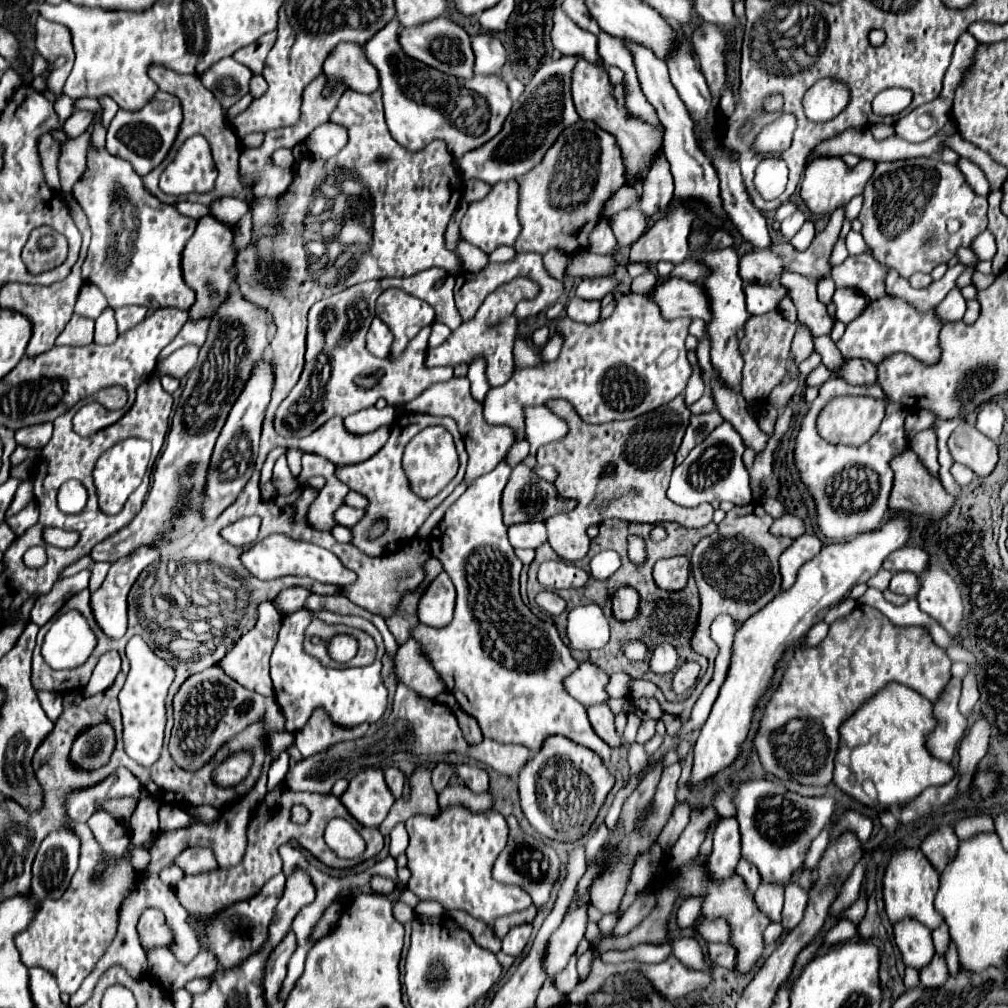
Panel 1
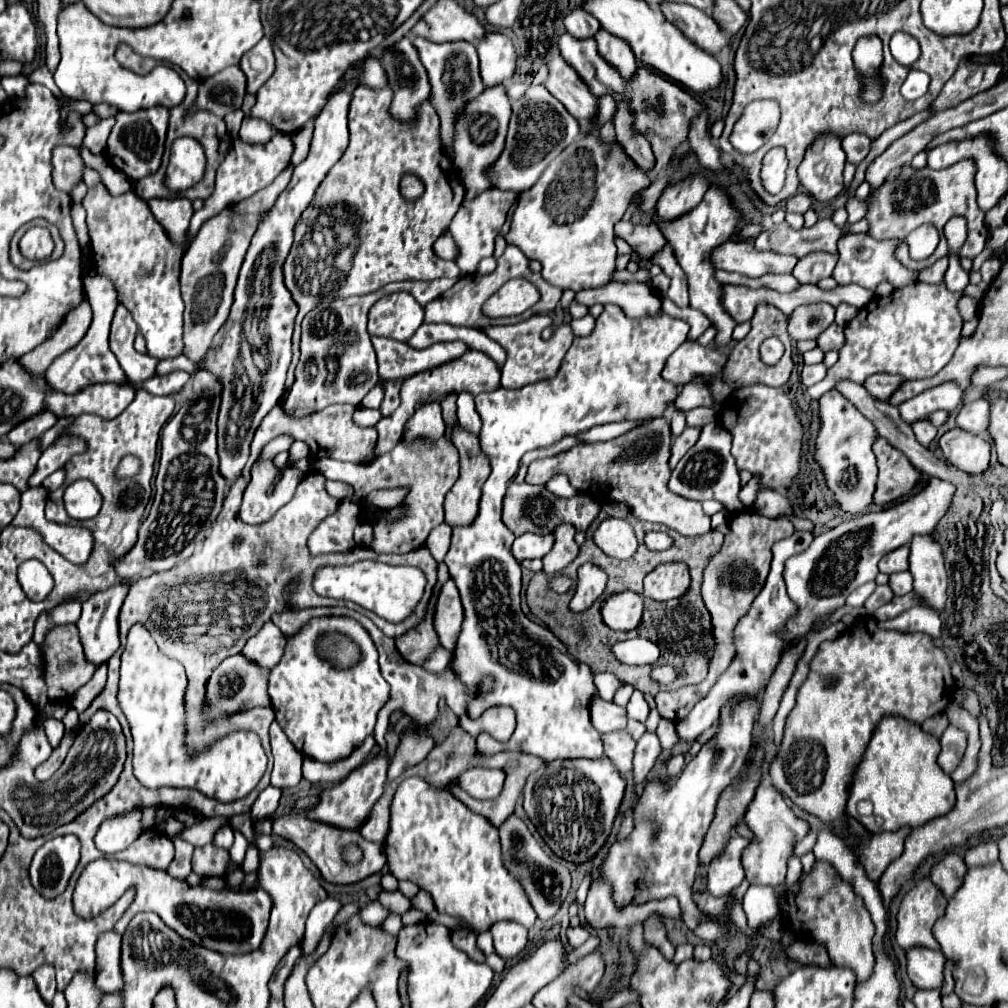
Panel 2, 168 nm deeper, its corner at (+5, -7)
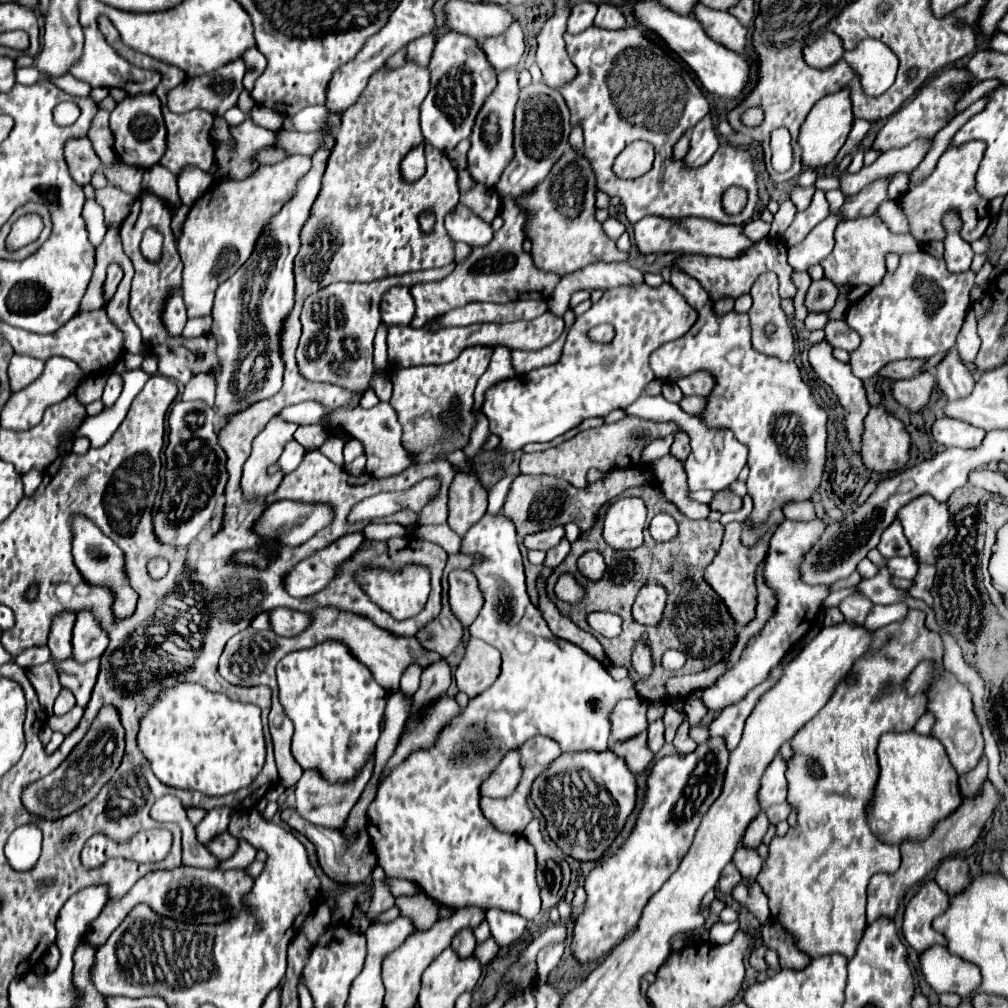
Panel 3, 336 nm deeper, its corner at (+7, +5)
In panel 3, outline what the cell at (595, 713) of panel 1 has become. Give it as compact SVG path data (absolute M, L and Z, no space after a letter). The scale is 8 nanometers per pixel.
M640 732L640 736L632 736L632 740L624 740L624 744L610 744L610 750L616 756L624 758L626 766L634 774L646 770L654 760L654 754L646 746L646 732Z

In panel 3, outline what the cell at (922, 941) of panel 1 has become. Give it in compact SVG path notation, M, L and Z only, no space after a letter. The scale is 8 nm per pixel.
M940 944L920 954L920 968L926 982L938 994L956 992L962 998L968 998L980 984L980 970L974 964L950 954L948 948Z

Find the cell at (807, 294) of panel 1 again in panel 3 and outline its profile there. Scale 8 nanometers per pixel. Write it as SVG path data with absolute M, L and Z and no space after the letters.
M830 320L826 324L826 340L832 344L832 348L844 348L848 352L856 350L860 344L860 336L848 328L844 320Z

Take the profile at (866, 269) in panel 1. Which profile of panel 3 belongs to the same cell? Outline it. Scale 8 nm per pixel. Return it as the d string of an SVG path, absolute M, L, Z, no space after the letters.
M876 214L868 216L868 218L854 218L854 220L842 220L836 226L836 246L832 250L832 254L828 258L824 258L820 264L824 268L824 276L828 280L832 280L834 284L866 284L866 286L878 286L886 274L884 268L884 258L886 254L894 252L898 256L902 256L904 252L918 252L920 244L910 236L910 234L894 234L890 232L890 228L886 226L886 222L882 222Z

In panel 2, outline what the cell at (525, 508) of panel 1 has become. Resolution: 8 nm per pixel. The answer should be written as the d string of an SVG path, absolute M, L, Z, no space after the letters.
M510 482L508 492L504 496L502 520L516 536L522 536L526 532L552 534L554 528L564 522L572 524L580 532L586 532L588 526L592 524L592 520L598 516L598 512L600 512L600 502L596 496L592 498L590 494L582 494L578 498L560 498L560 496L554 496L552 492L548 492L546 486L530 486L526 482L522 482L522 484Z

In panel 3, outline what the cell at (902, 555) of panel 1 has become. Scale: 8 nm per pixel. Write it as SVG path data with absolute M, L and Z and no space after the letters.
M894 520L894 524L888 528L888 532L882 534L882 540L878 544L878 550L884 558L894 558L894 556L908 556L910 554L910 544L900 528L900 522Z

